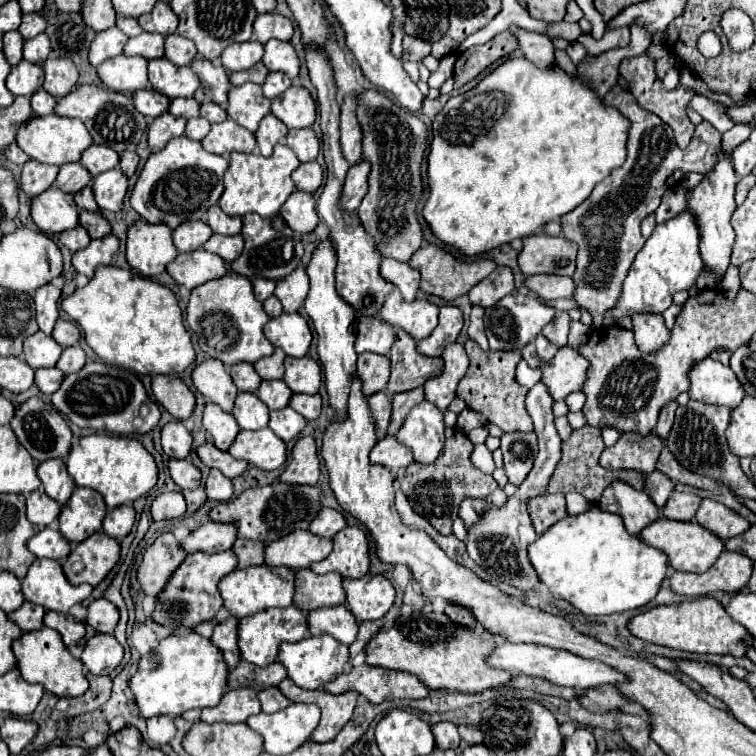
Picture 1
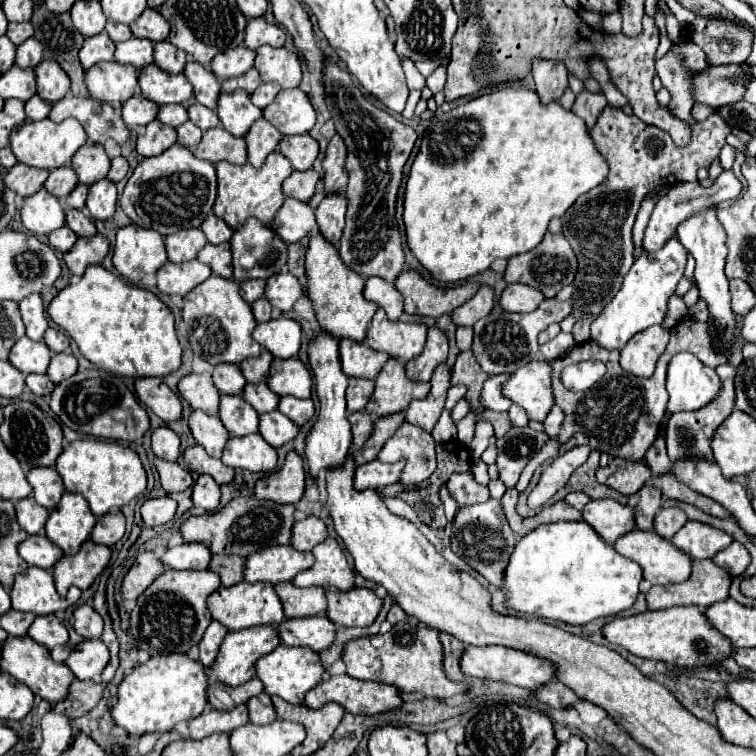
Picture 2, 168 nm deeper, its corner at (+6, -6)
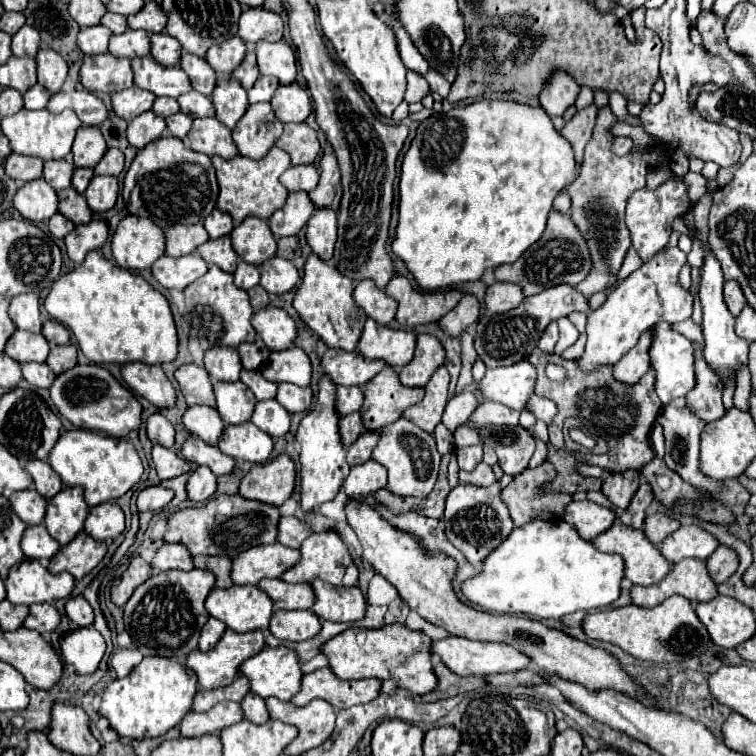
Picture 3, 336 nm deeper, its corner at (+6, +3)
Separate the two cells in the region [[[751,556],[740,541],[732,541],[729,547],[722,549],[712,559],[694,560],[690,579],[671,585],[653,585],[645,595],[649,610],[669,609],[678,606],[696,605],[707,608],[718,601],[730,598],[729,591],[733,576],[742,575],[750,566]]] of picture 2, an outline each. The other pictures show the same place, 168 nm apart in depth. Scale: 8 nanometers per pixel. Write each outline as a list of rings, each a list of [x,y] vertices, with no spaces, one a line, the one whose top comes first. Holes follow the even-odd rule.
[[[734,540],[729,547],[714,555],[712,561],[716,566],[728,571],[730,576],[740,576],[750,566],[751,556],[740,541]]]
[[[712,559],[694,560],[690,579],[683,583],[671,585],[653,585],[652,589],[645,595],[649,610],[669,609],[678,606],[696,605],[700,608],[707,608],[718,601],[730,598],[729,591],[733,576],[728,571],[715,565]]]

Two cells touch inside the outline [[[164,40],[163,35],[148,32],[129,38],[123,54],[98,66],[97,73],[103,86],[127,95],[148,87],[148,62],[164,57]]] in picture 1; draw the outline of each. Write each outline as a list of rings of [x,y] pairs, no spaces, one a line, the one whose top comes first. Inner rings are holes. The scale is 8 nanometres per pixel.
[[[140,33],[137,37],[129,38],[124,44],[123,55],[140,56],[150,60],[161,59],[164,57],[163,35],[159,33]]]
[[[121,54],[100,64],[98,77],[105,88],[131,95],[149,86],[148,62],[144,57]]]

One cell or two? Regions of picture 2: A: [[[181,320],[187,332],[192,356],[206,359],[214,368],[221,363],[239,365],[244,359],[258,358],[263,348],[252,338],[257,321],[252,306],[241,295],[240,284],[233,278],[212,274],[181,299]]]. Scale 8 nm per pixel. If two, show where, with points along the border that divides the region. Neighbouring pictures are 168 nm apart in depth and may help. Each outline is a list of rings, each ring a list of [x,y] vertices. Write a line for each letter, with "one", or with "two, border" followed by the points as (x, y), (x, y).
A: one

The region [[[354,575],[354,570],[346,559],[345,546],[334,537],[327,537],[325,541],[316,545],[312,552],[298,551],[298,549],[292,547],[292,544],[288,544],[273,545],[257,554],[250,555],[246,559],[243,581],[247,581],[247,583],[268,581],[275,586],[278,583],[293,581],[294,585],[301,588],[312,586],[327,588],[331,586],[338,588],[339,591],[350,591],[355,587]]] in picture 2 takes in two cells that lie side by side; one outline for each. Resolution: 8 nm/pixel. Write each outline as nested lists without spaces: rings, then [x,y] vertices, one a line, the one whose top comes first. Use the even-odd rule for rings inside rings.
[[[327,537],[325,541],[312,549],[315,561],[310,567],[294,578],[294,585],[301,588],[328,586],[338,588],[339,591],[354,589],[354,570],[346,559],[346,548],[334,537]]]
[[[273,545],[246,559],[244,580],[247,583],[293,581],[300,572],[310,569],[315,561],[311,551],[298,551],[288,545]]]

